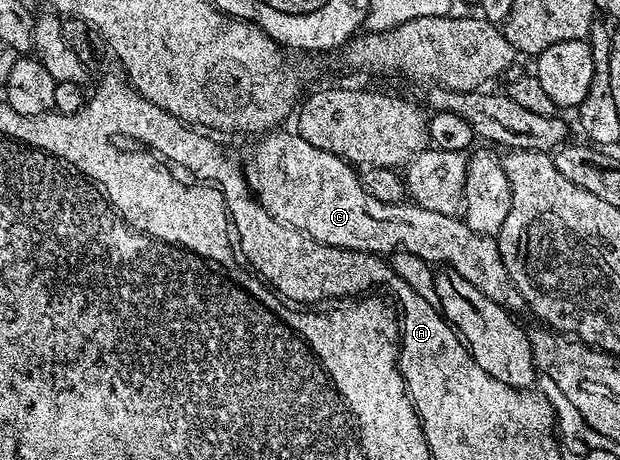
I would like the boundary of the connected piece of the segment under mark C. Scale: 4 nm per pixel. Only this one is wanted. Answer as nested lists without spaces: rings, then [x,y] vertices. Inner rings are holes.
[[[268,131],[262,134],[256,140],[259,142],[256,143],[247,165],[245,161],[247,184],[251,186],[255,200],[261,208],[269,211],[269,215],[273,215],[273,219],[329,247],[348,249],[354,253],[390,255],[401,252],[417,255],[436,266],[457,271],[463,279],[469,279],[469,283],[473,283],[473,287],[477,287],[481,295],[489,295],[493,303],[505,310],[516,311],[515,309],[524,308],[521,291],[517,291],[509,275],[509,267],[505,267],[505,259],[501,259],[499,242],[494,236],[473,231],[466,221],[458,216],[441,215],[414,203],[383,203],[369,195],[362,185],[356,166],[350,161],[343,161],[321,147],[313,147],[313,143],[305,143],[305,139],[301,139],[298,132],[279,132],[283,131]]]

